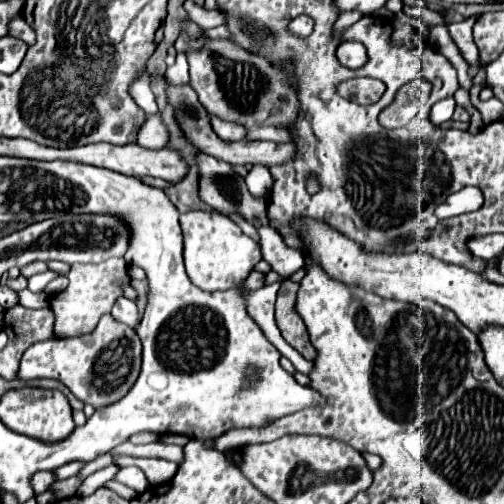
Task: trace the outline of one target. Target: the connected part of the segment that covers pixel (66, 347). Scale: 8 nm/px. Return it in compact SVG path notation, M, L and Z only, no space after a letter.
M106 314L100 318L100 322L92 334L76 336L76 338L62 338L62 340L44 340L44 342L32 344L22 356L18 378L20 380L56 378L62 384L66 384L70 388L70 392L84 404L102 408L104 404L114 404L122 396L126 396L126 392L134 386L134 382L140 374L140 366L142 366L142 344L140 344L138 334L132 328L128 328L126 324L114 320L110 314Z

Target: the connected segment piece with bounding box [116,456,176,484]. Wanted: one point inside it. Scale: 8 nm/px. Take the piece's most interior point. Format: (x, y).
(157, 471)

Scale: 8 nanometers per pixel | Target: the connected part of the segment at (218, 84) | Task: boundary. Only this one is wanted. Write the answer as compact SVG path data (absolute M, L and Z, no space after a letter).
M206 40L202 52L188 52L190 86L198 92L202 106L224 120L234 120L250 128L252 124L286 126L298 118L296 88L282 68L274 68L266 58L242 52L230 40Z

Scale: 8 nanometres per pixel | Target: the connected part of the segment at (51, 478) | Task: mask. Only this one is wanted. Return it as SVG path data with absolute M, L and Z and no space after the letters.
M38 472L34 478L32 478L32 486L34 486L34 492L36 494L42 494L50 488L50 484L56 482L56 474L54 472Z

